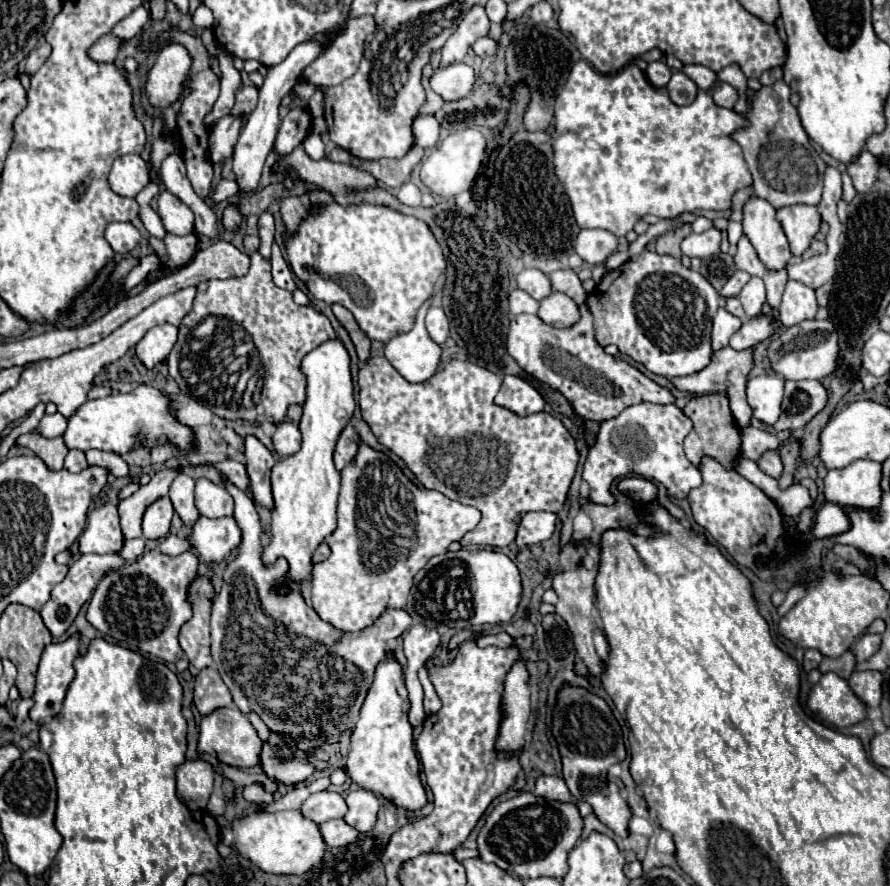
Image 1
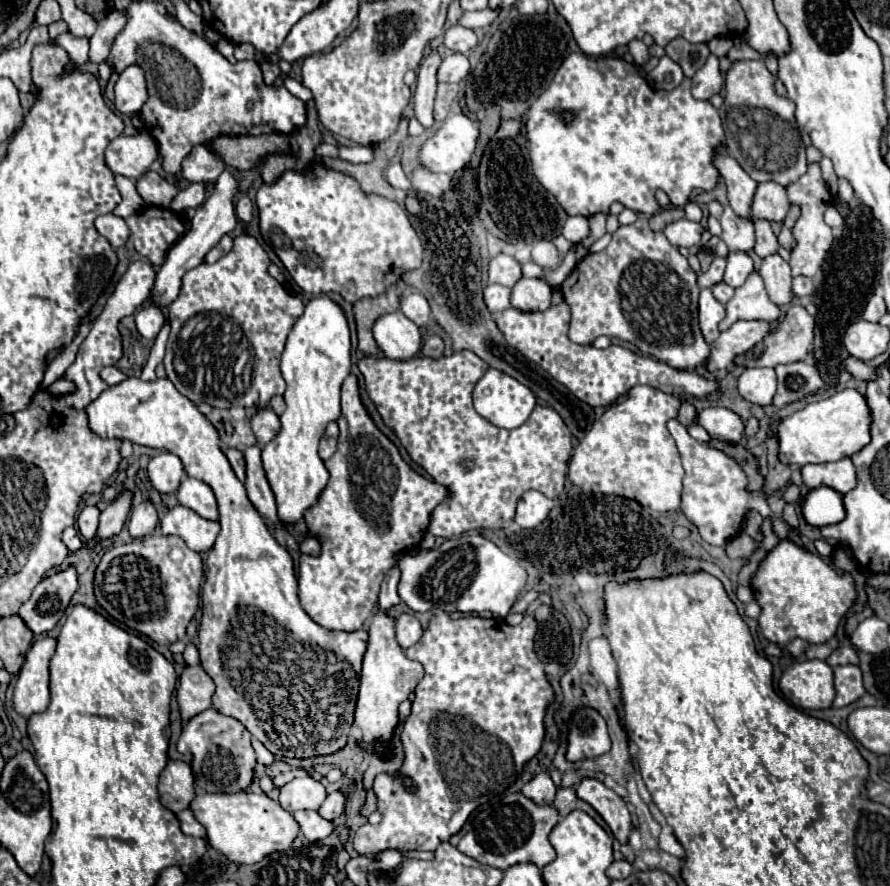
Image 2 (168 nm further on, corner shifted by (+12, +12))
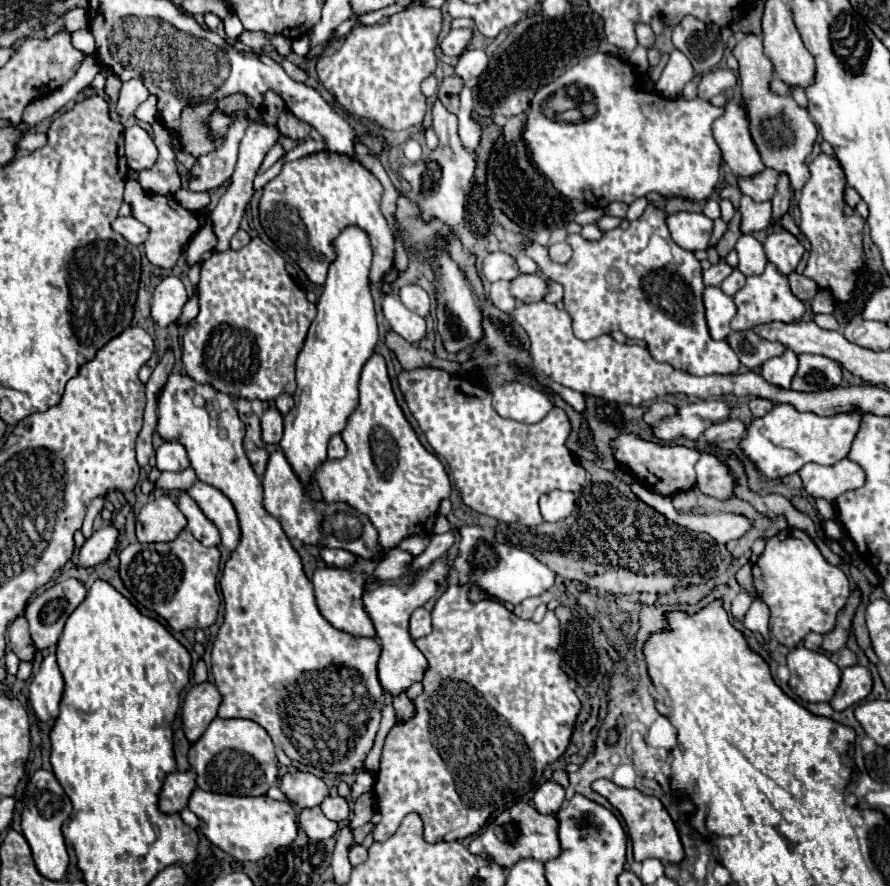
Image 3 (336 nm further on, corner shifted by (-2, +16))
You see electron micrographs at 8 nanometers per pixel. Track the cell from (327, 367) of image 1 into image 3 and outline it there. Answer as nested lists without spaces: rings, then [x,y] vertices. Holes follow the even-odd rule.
[[[347,226],[335,238],[333,246],[337,256],[329,266],[323,294],[317,302],[317,318],[297,358],[297,408],[285,416],[285,434],[279,444],[303,482],[327,460],[329,438],[343,430],[347,416],[357,408],[359,374],[379,340],[369,282],[373,258],[369,236],[359,226]]]

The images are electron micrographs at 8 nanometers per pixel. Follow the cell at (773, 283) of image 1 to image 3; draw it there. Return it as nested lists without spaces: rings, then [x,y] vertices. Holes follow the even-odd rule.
[[[785,172],[779,174],[779,182],[777,182],[777,192],[773,196],[773,222],[775,222],[775,228],[777,226],[777,220],[787,212],[789,208],[789,200],[791,200],[791,184],[789,184],[789,176]]]

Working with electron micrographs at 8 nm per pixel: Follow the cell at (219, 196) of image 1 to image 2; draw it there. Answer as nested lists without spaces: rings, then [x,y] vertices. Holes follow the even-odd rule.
[[[193,182],[189,188],[181,190],[173,202],[171,202],[171,210],[175,212],[183,212],[185,208],[197,208],[199,204],[203,204],[205,200],[205,184],[203,182]]]

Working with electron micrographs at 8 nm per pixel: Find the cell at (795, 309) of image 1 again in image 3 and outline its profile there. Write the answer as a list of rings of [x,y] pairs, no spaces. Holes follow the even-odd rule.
[[[787,230],[769,232],[763,248],[765,248],[769,262],[773,262],[779,268],[779,272],[783,272],[783,274],[793,272],[805,252],[801,242]]]

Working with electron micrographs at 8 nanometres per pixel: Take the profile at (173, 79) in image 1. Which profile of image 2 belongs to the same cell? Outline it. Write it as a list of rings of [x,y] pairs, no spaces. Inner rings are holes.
[[[139,64],[127,66],[115,84],[115,106],[129,116],[133,112],[139,112],[147,100],[149,92],[145,70]]]

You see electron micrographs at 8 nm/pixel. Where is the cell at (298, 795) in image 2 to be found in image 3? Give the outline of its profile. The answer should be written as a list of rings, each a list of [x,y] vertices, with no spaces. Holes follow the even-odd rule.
[[[289,768],[289,772],[279,782],[279,788],[287,800],[299,808],[319,806],[329,796],[329,788],[321,778],[309,772],[299,772],[297,768]]]

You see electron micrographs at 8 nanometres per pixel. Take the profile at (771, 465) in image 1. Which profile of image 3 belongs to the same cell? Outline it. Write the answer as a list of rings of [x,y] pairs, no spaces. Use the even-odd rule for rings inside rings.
[[[751,398],[749,408],[751,408],[753,416],[763,416],[763,412],[769,412],[773,408],[773,404],[769,400],[765,400],[765,398]]]

